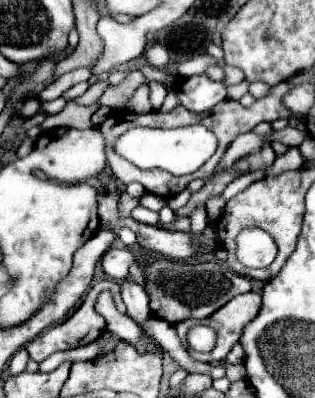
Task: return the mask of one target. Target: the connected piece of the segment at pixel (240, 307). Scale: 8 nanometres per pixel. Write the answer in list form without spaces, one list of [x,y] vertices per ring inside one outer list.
[[[249,291],[249,293],[233,297],[227,305],[223,305],[219,311],[215,311],[211,317],[203,319],[203,321],[197,321],[197,319],[181,321],[177,325],[177,333],[179,333],[181,341],[185,341],[185,335],[191,327],[201,325],[201,323],[213,327],[219,335],[215,349],[211,353],[191,351],[191,357],[197,361],[205,361],[205,363],[223,361],[227,357],[227,353],[233,349],[233,345],[239,343],[245,325],[257,317],[259,309],[261,309],[261,295]]]

